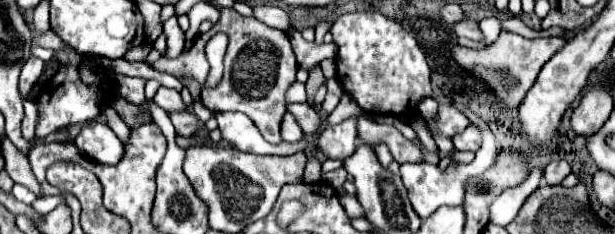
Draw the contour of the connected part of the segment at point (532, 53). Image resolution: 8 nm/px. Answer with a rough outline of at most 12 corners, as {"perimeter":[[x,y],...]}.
{"perimeter":[[500,32],[452,60],[516,110],[564,38]]}

